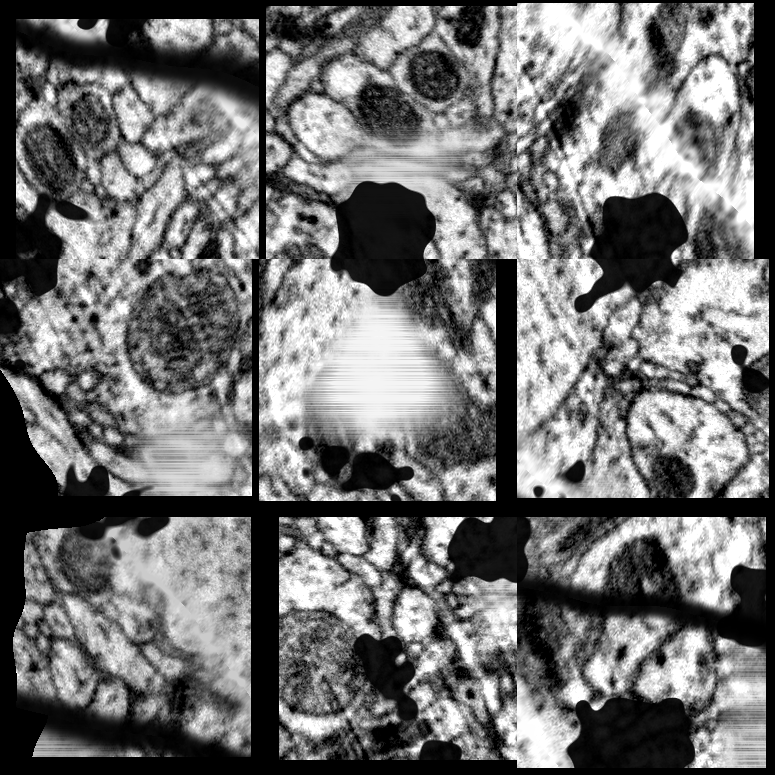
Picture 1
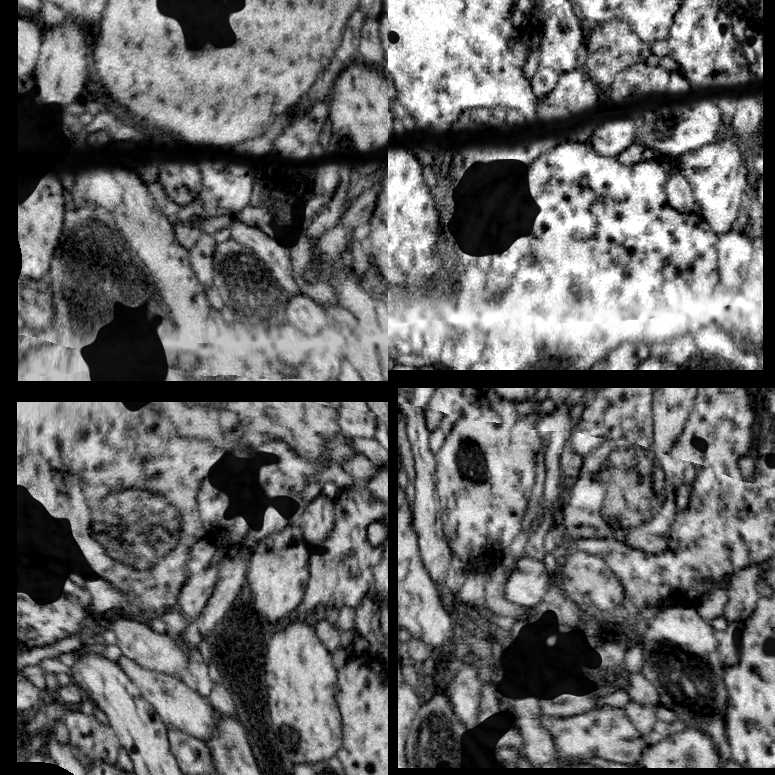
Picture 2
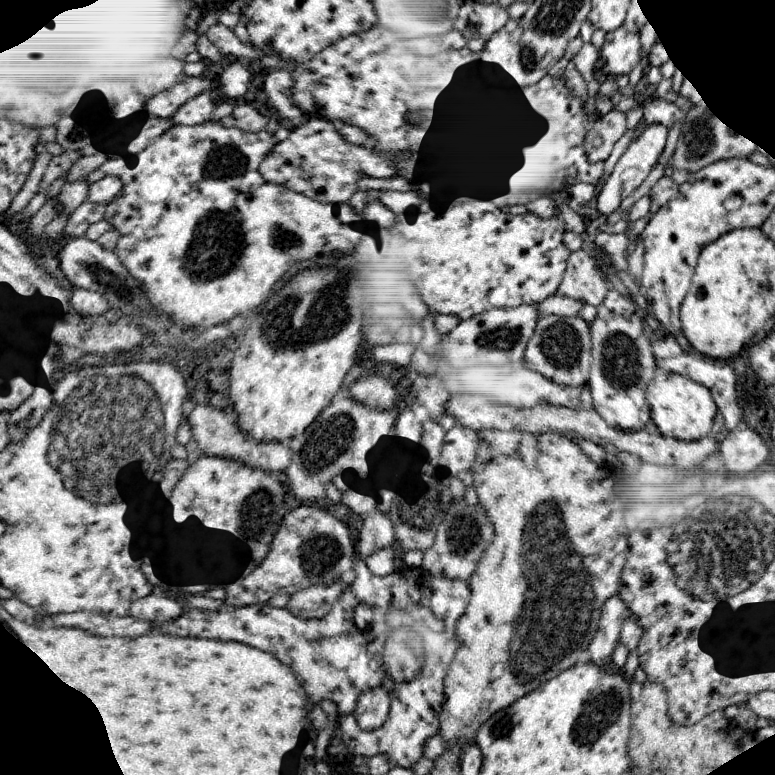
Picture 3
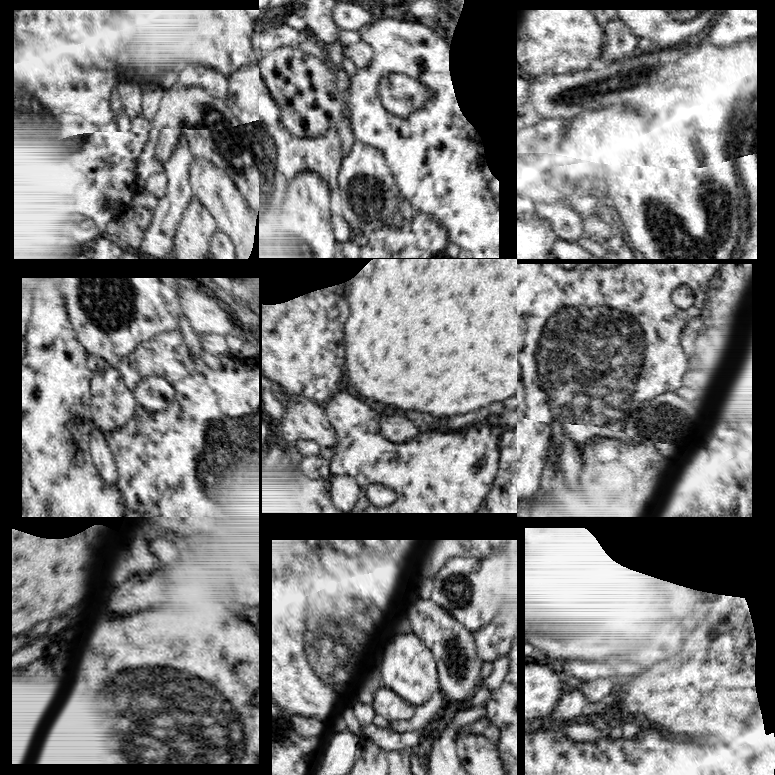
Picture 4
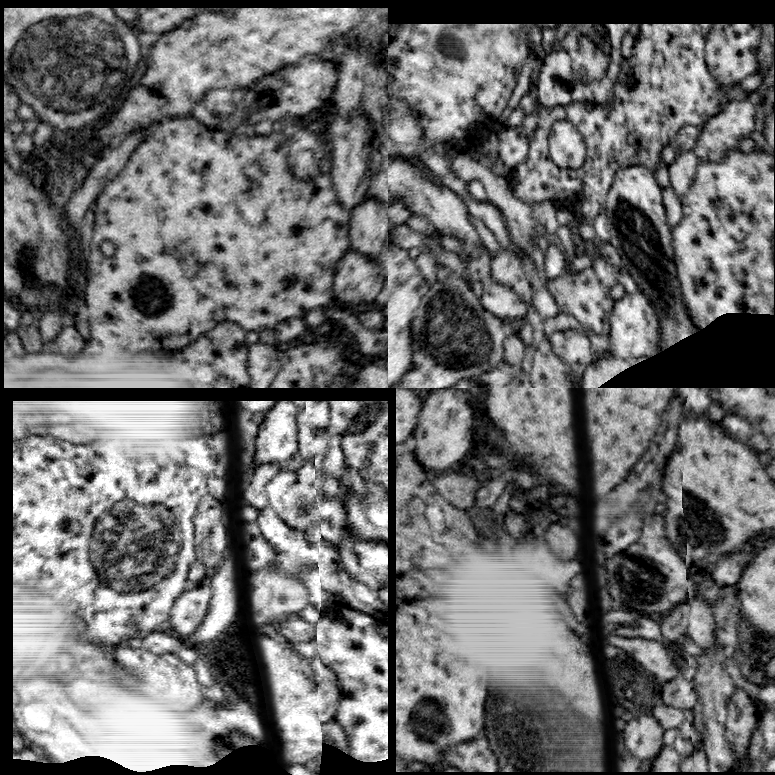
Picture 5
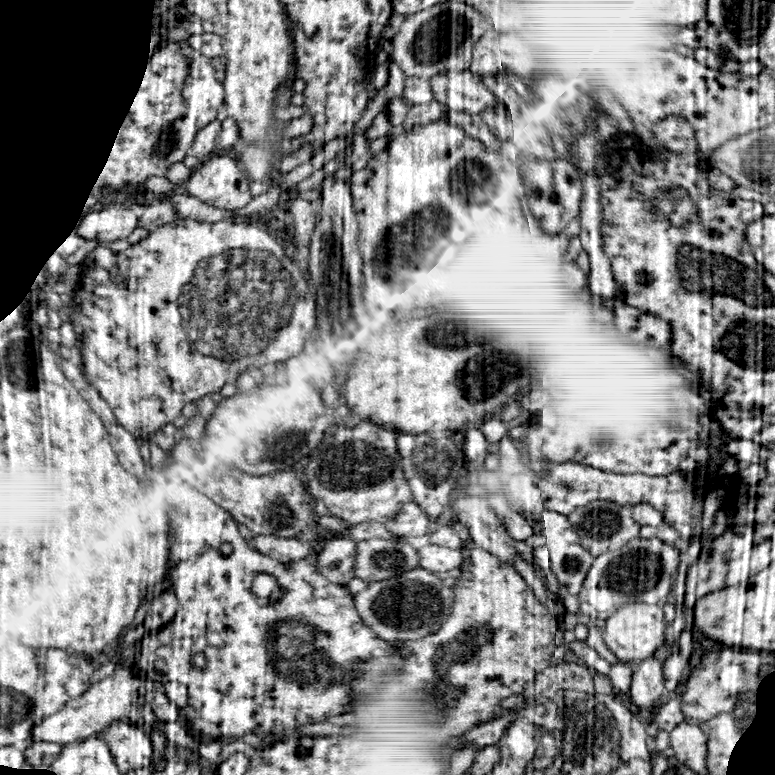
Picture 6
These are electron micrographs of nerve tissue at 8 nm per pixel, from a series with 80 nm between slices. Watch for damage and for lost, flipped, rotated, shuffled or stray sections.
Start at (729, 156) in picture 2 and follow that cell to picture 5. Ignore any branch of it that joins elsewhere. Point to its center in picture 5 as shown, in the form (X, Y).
(352, 178)

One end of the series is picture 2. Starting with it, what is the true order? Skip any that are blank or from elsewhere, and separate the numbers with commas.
2, 5, 3, 1, 6, 4

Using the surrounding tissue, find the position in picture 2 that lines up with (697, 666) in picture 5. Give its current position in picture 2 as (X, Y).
(328, 318)

